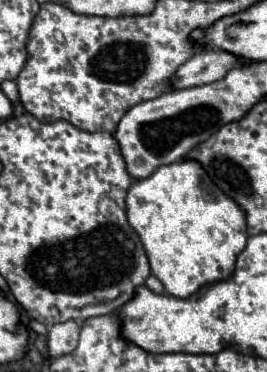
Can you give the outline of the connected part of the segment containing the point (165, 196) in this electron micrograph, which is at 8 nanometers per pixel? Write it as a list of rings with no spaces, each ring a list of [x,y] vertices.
[[[197,160],[163,164],[151,176],[133,180],[125,206],[127,220],[147,252],[151,272],[177,298],[195,294],[203,284],[229,278],[237,254],[247,242],[245,212],[209,178]]]

